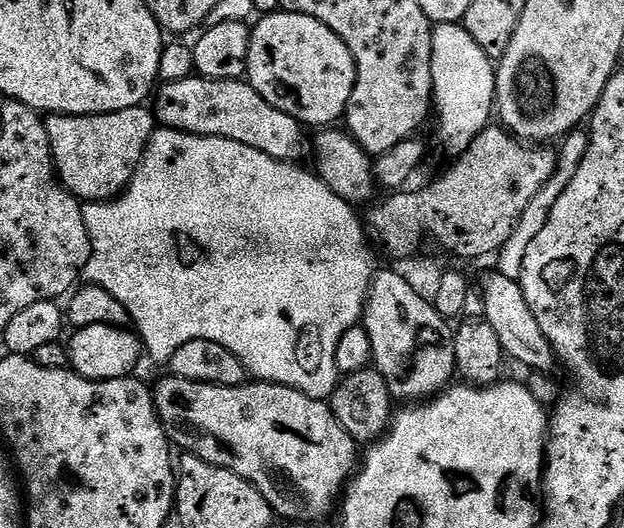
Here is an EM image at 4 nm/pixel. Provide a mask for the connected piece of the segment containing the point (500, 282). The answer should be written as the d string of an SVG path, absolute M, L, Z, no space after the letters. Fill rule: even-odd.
M492 271L483 281L481 292L485 299L485 320L493 327L497 339L501 339L501 347L508 358L511 357L519 365L533 369L539 375L554 374L557 369L557 358L549 339L545 339L545 331L537 323L533 311L529 311L529 303L525 303L525 291L514 277L506 277L503 273Z

